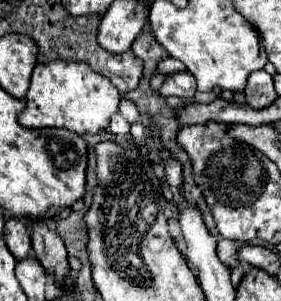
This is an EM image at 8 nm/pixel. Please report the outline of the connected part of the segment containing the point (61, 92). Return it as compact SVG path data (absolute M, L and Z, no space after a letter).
M55 60L37 64L31 76L31 86L25 96L25 110L19 116L19 124L25 128L67 128L75 134L99 134L109 126L113 114L119 112L119 92L113 84L93 72L87 64Z

